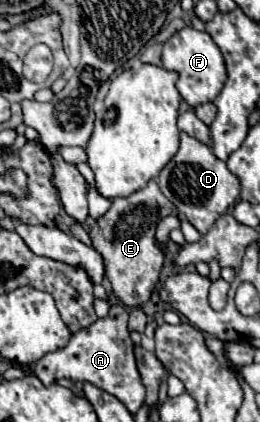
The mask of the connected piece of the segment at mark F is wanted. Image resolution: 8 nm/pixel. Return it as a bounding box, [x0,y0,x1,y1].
[161,26,227,108]

